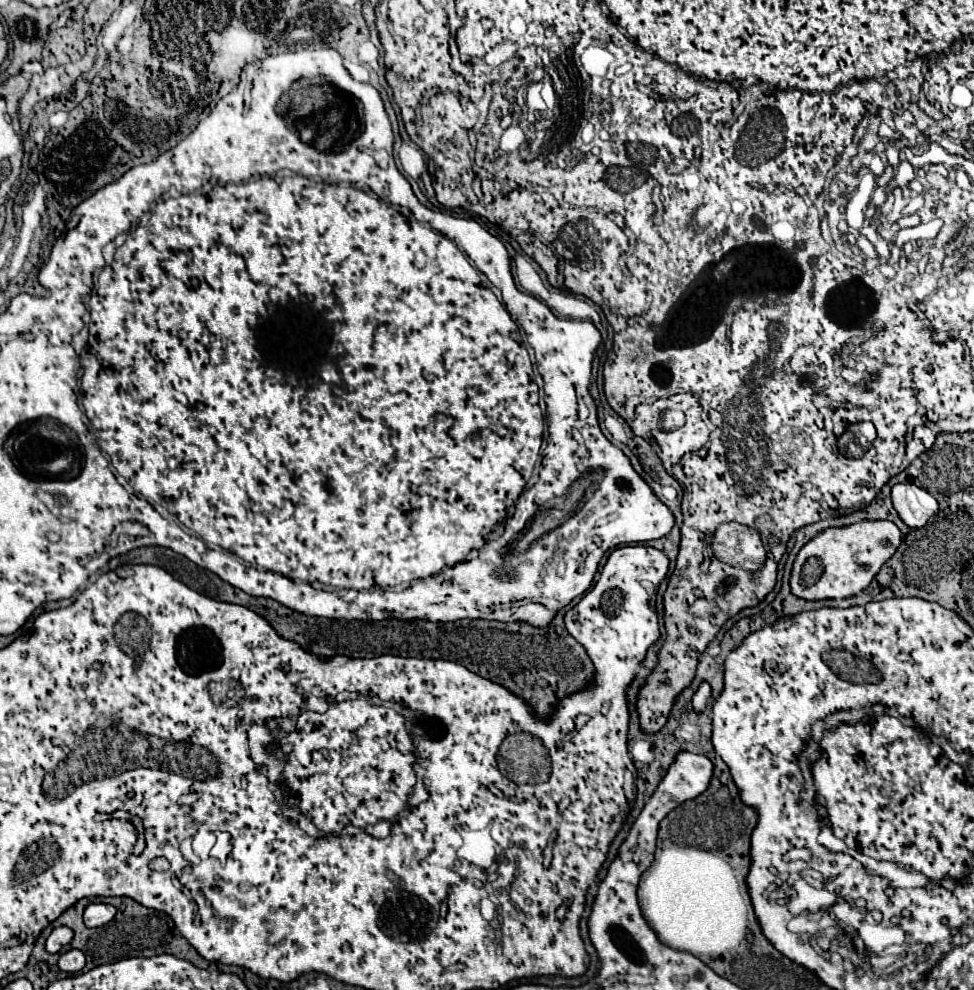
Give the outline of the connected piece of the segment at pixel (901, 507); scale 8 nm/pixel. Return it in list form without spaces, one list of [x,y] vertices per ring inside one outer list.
[[[895,484],[891,488],[891,500],[899,518],[909,528],[923,528],[939,508],[937,500],[915,484]]]

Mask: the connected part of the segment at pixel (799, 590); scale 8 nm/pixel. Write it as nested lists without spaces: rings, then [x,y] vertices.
[[[859,520],[847,526],[827,528],[799,550],[791,574],[791,592],[805,600],[855,596],[869,586],[899,546],[901,530],[891,520]]]

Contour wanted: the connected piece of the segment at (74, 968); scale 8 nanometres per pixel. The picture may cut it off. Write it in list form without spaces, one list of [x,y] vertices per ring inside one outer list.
[[[69,950],[59,956],[59,968],[65,972],[79,972],[85,966],[85,954],[81,950]]]

